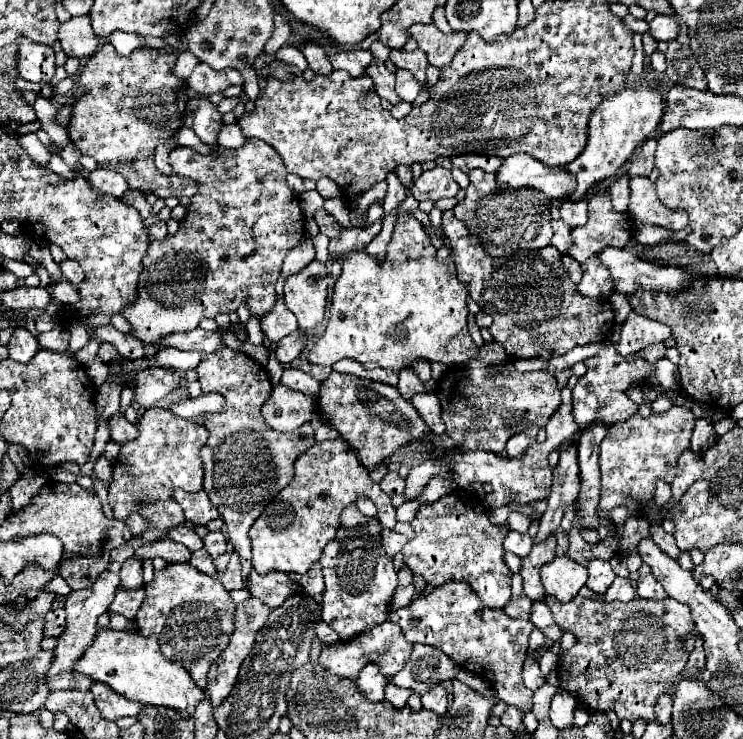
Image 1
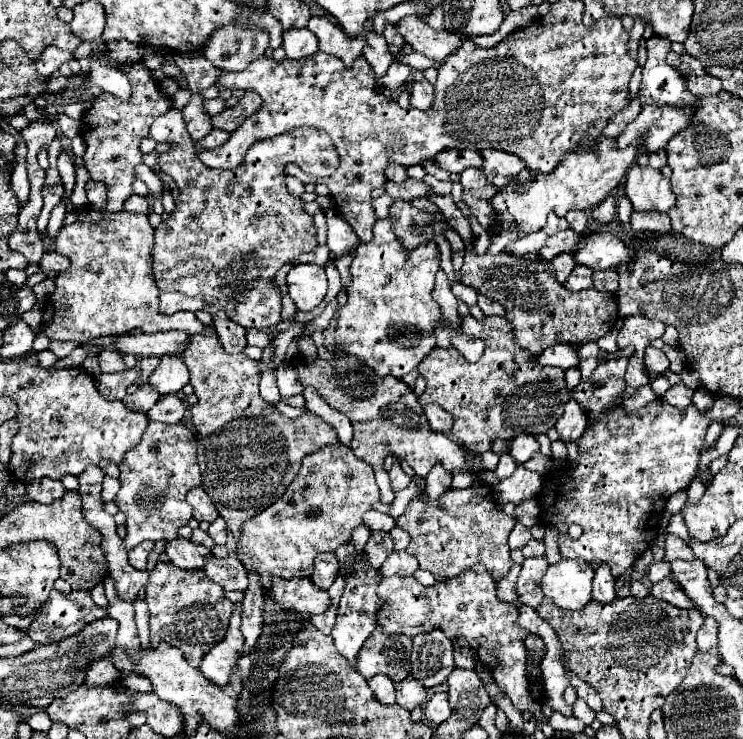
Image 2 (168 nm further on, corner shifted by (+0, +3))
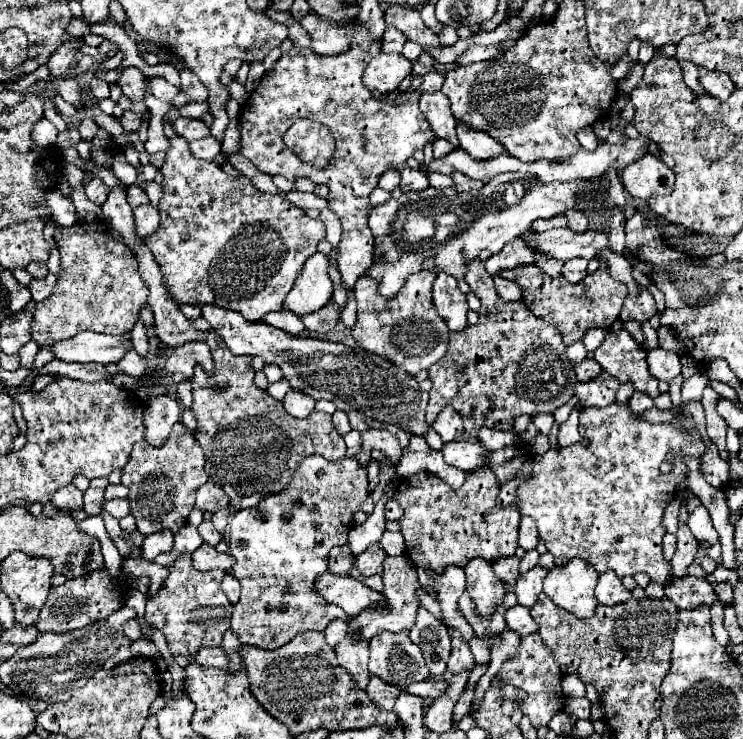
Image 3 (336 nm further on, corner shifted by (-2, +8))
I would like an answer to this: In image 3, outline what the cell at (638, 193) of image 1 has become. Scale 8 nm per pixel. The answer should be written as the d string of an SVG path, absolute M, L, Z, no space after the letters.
M646 153L622 171L622 185L632 197L646 201L648 197L668 195L672 191L674 171L660 157Z

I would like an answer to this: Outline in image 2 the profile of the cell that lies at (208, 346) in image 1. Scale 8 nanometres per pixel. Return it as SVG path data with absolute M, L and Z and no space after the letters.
M168 330L168 332L156 332L156 334L138 334L138 336L116 336L116 350L122 354L134 354L134 356L166 356L186 350L190 344L190 334L184 330Z

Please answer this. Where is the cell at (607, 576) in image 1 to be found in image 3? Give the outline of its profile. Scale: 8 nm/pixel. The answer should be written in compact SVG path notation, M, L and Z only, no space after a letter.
M606 571L598 579L596 599L602 605L618 605L632 599L632 593L622 585L622 581L616 575L612 575L612 571Z

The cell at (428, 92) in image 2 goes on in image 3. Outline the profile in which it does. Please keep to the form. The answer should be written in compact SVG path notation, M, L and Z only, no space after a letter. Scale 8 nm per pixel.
M424 93L420 97L420 111L428 119L432 131L450 141L454 149L458 149L458 139L456 139L456 119L448 107L448 97L444 93Z

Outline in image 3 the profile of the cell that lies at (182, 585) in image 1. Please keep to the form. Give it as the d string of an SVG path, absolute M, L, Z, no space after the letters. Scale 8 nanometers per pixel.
M182 555L172 565L162 589L146 603L146 621L164 633L170 653L182 667L186 667L186 661L190 661L200 647L218 647L222 635L230 629L228 615L232 605L220 587L224 575L220 569L198 571L192 567L192 557Z

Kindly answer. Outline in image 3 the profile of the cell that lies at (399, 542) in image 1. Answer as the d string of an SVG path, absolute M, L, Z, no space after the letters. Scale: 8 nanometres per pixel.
M372 543L364 553L360 553L356 557L356 569L360 571L360 575L364 577L370 577L376 573L376 569L382 565L386 553L384 549L380 547L380 543Z

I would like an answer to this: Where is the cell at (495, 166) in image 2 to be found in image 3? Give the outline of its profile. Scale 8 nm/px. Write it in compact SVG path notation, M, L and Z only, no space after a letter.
M456 121L456 133L458 133L460 147L466 153L470 153L474 159L488 159L504 151L504 147L500 147L500 143L496 143L490 135L484 135L482 131L466 127L460 121Z

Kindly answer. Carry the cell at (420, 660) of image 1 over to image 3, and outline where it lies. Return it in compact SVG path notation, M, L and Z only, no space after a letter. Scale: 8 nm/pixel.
M424 607L418 609L416 623L410 629L410 639L422 649L432 677L442 677L450 655L450 635L444 623L432 617Z

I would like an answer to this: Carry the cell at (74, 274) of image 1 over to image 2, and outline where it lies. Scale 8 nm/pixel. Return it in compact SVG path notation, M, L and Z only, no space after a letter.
M44 252L40 266L44 270L54 270L54 272L64 272L70 266L70 260L58 252Z

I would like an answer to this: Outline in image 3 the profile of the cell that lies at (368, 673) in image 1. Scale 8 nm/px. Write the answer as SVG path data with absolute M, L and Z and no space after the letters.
M370 675L370 683L366 687L366 693L372 699L372 703L376 703L380 709L392 711L394 709L394 701L400 695L400 689L398 687L392 687L390 683L384 683L376 675Z

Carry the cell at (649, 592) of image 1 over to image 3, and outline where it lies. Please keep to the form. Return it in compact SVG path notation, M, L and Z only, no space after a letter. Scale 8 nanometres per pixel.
M688 577L688 579L672 579L672 585L666 587L668 599L678 609L698 609L700 605L712 605L718 601L714 587L706 579Z

